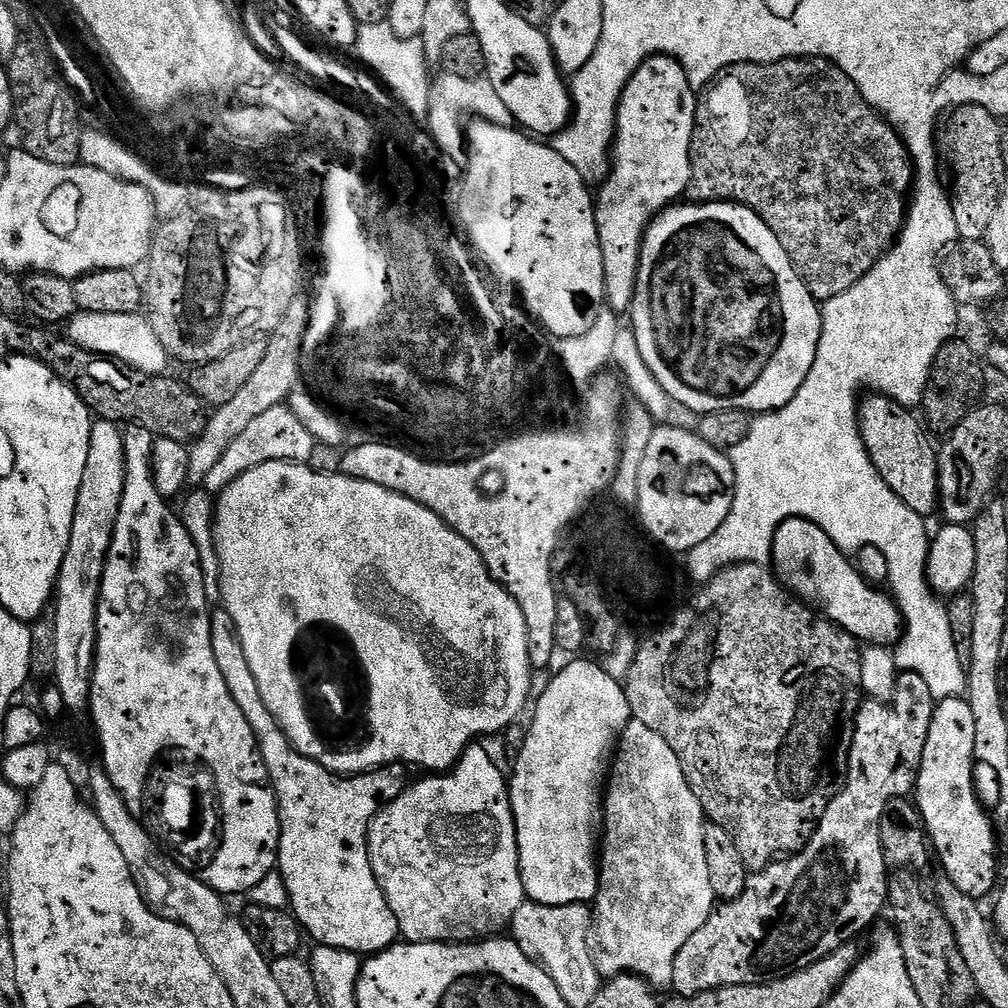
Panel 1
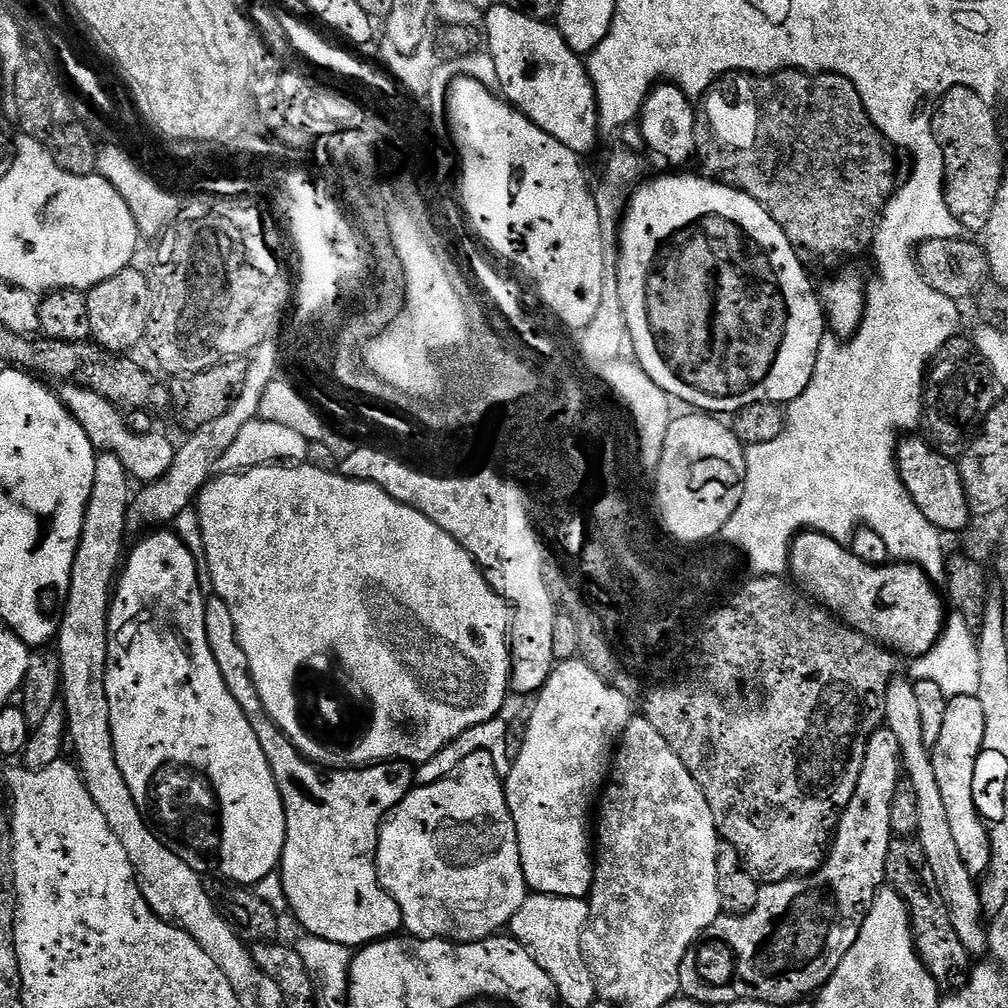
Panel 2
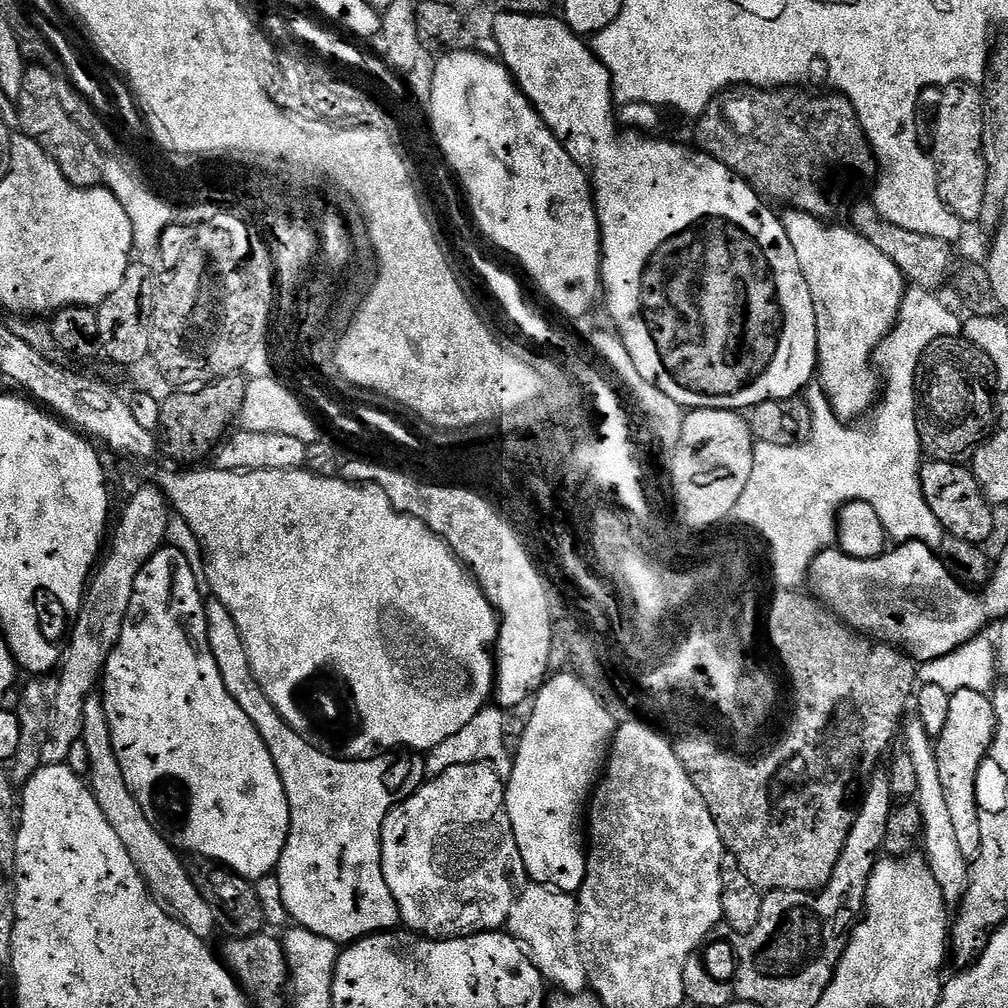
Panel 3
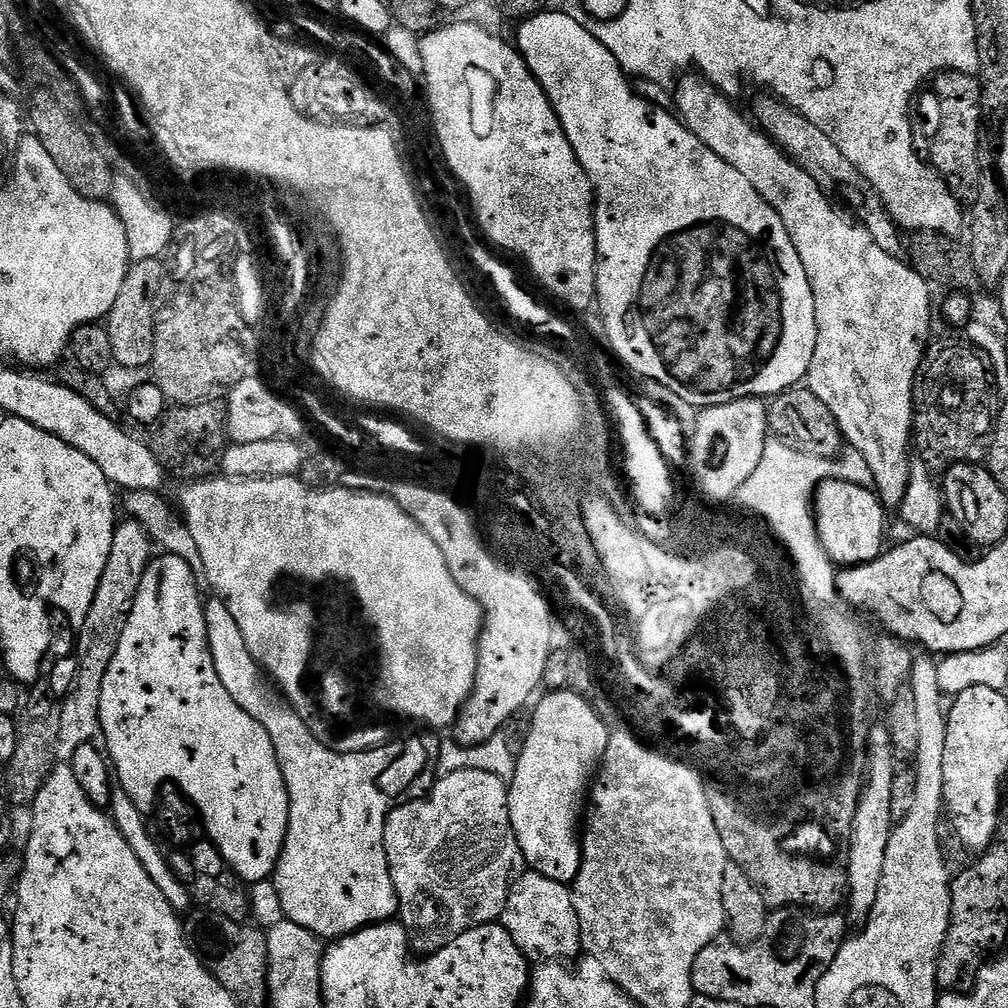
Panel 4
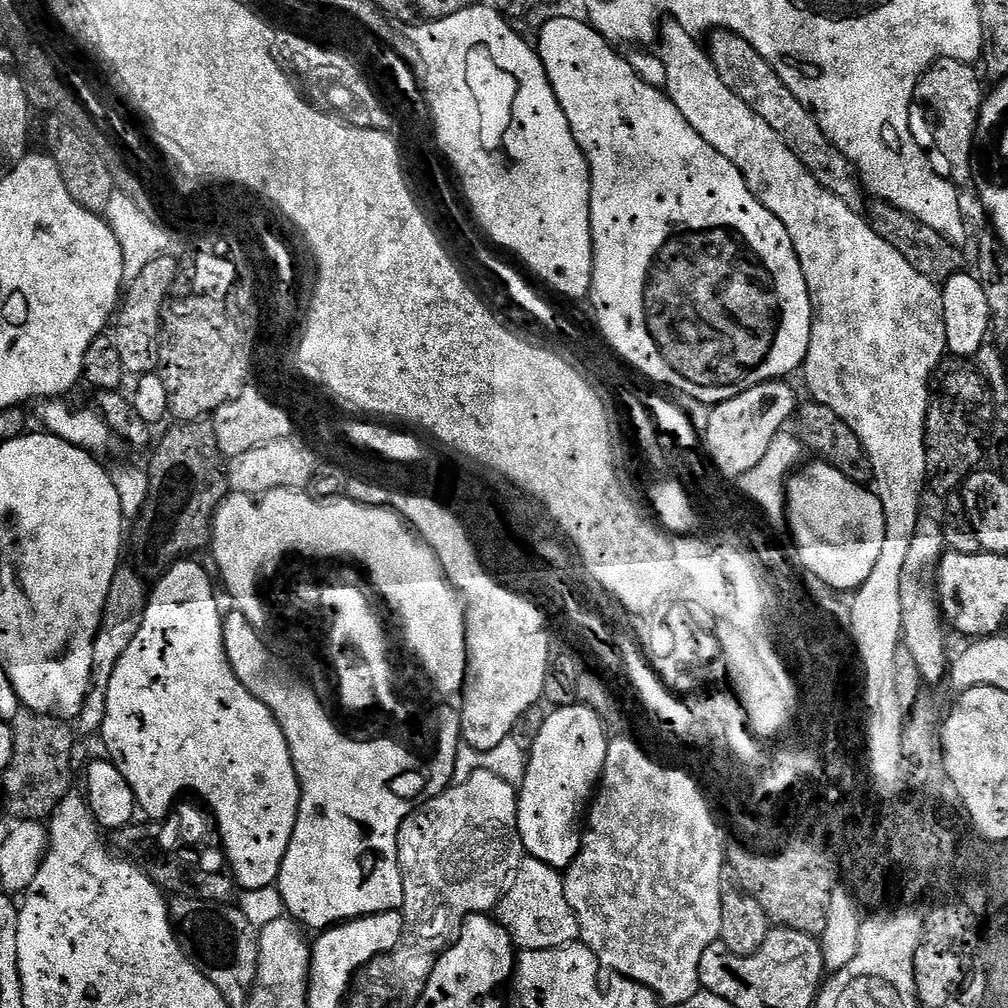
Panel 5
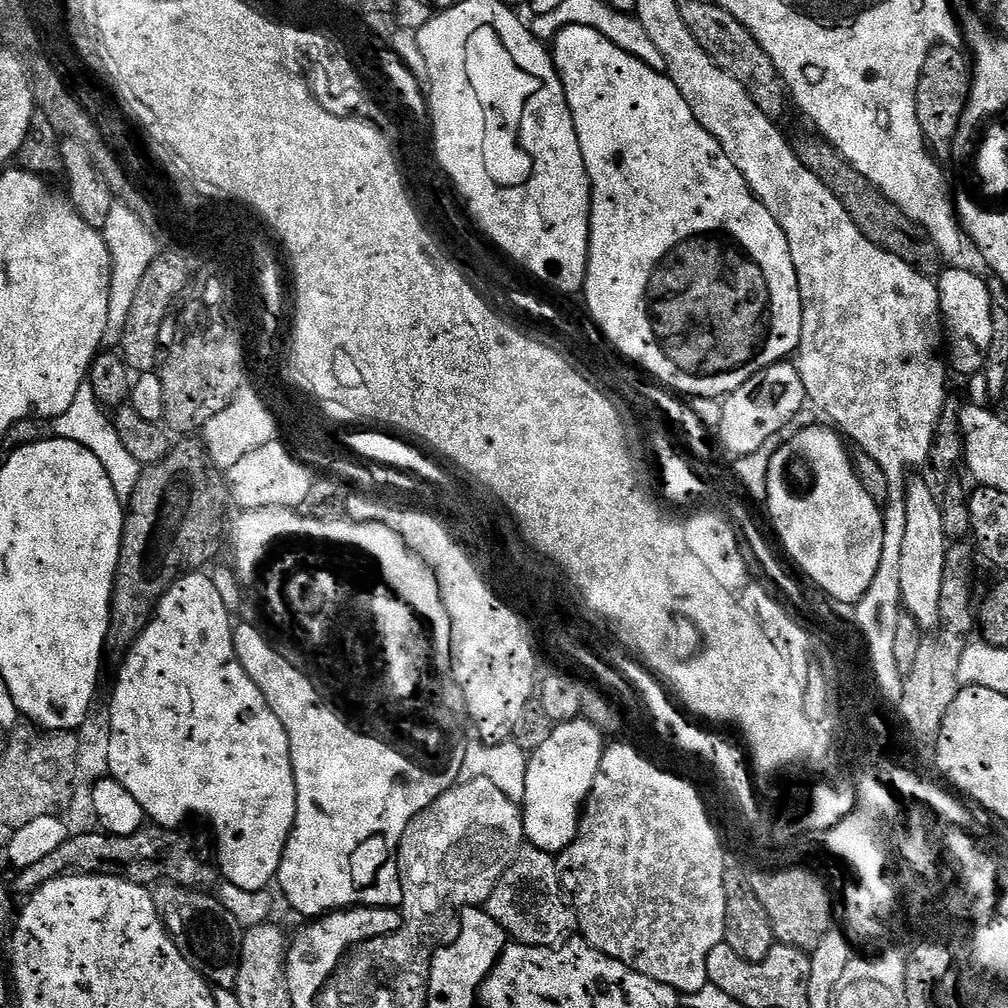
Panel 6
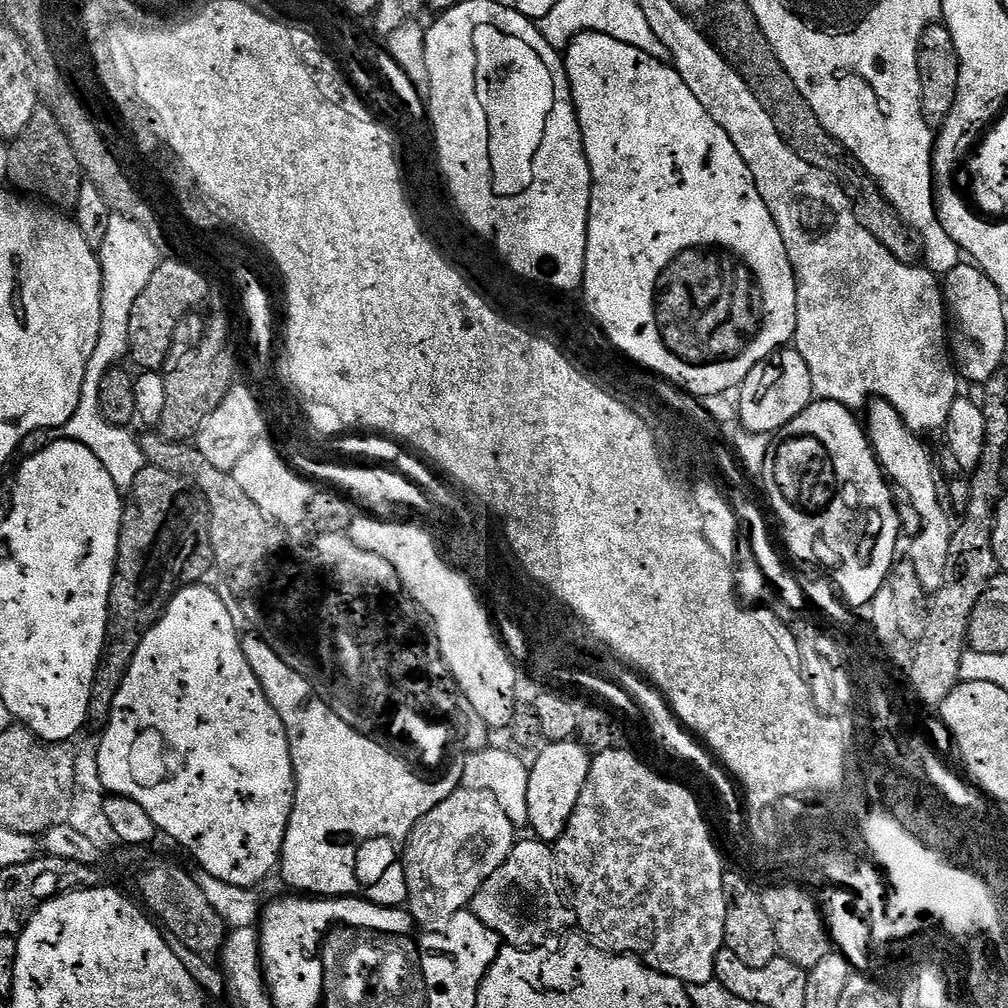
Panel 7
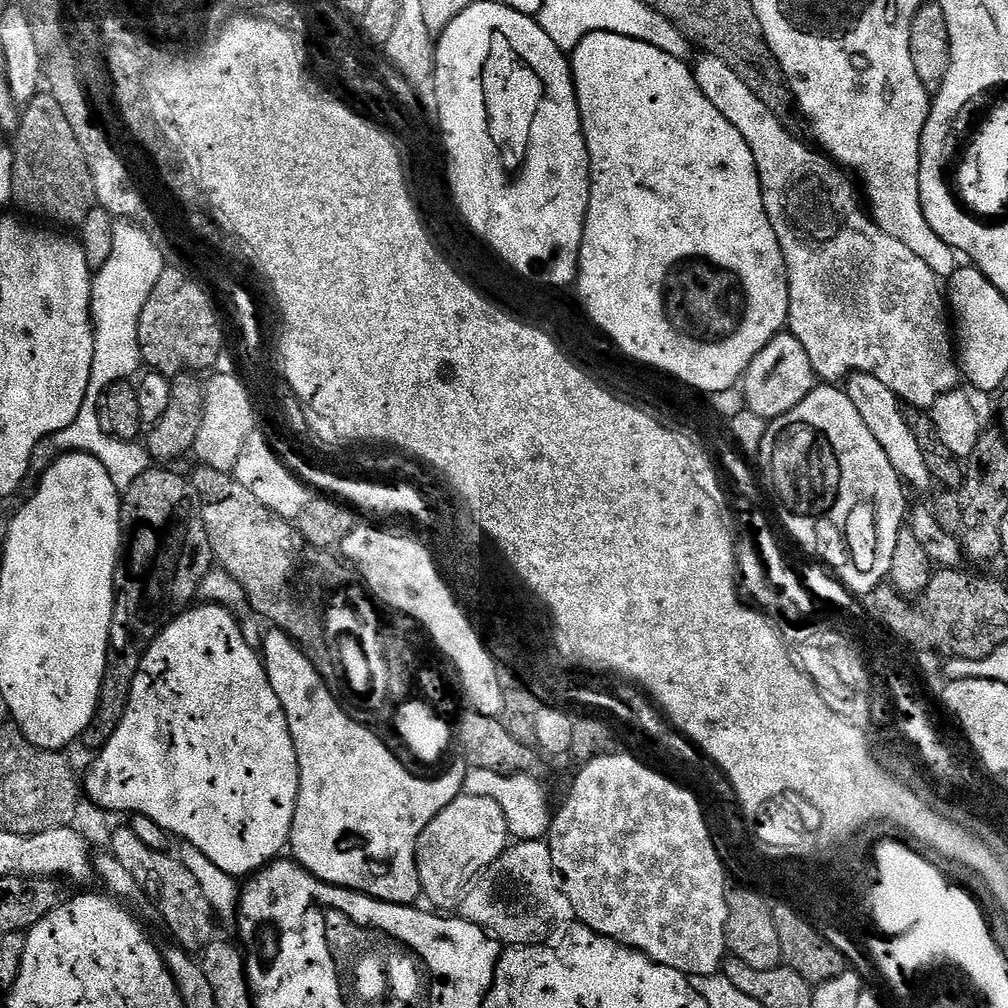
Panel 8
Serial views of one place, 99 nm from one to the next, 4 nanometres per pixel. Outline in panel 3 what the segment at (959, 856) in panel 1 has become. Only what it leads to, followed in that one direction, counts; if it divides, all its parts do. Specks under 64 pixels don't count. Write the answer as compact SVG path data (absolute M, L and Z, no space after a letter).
M958 690L950 695L950 711L942 734L935 741L938 758L938 774L942 774L942 786L946 790L946 806L950 809L950 819L958 837L958 847L971 862L980 852L980 808L976 805L976 775L982 766L988 747L996 737L996 715L991 699L978 690Z

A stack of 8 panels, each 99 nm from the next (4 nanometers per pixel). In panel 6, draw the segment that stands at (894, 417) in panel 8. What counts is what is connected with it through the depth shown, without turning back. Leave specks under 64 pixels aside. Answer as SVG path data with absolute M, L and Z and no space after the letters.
M922 478L907 481L904 489L906 502L906 539L902 542L902 598L907 615L915 618L922 630L932 630L940 623L942 602L942 574L950 539L943 532L941 501L932 493Z

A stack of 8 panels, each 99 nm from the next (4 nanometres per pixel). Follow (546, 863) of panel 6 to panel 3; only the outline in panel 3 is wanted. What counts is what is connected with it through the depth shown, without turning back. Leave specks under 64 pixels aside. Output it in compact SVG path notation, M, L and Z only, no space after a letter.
M532 882L527 886L529 888L521 891L512 904L506 931L524 945L524 953L551 987L553 984L556 990L569 996L581 995L589 983L578 943L577 897L558 892L547 884Z

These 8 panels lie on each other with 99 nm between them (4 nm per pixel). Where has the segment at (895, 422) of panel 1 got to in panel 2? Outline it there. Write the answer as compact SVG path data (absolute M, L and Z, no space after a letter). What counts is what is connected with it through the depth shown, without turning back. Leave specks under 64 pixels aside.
M916 434L901 439L896 450L896 468L914 506L918 506L929 522L944 534L960 534L973 520L960 469L957 461L952 459L951 455L935 451L927 439Z

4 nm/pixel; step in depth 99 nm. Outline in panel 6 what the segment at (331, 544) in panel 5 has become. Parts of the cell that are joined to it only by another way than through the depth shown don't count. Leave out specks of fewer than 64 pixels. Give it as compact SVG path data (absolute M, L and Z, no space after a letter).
M254 508L241 511L239 515L240 517L233 524L231 521L230 533L235 537L240 570L244 576L252 571L252 564L255 564L257 556L260 556L260 548L268 544L268 540L272 540L273 536L280 536L285 532L297 532L298 534L312 532L318 536L330 536L341 543L352 541L353 546L366 548L368 552L372 552L373 556L376 556L376 559L384 565L388 580L391 580L392 584L399 588L399 592L407 596L413 604L418 604L418 606L422 604L422 608L426 604L434 604L437 594L440 593L440 587L437 585L436 576L433 575L431 568L406 546L406 542L397 532L390 530L390 526L347 518L315 520L290 508Z

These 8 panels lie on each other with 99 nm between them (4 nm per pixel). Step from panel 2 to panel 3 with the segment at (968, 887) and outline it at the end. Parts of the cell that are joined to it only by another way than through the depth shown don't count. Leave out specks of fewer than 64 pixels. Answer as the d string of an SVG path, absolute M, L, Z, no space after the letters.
M919 718L910 720L902 728L902 740L904 736L902 746L913 759L914 770L918 773L918 790L914 800L919 805L924 819L922 846L928 850L926 859L940 889L944 891L945 904L956 906L959 905L968 889L970 862L962 854L962 849L958 847L958 837L950 819L950 809L946 806L946 790L942 786L942 774L938 774L938 758L933 737L929 736L923 720Z

